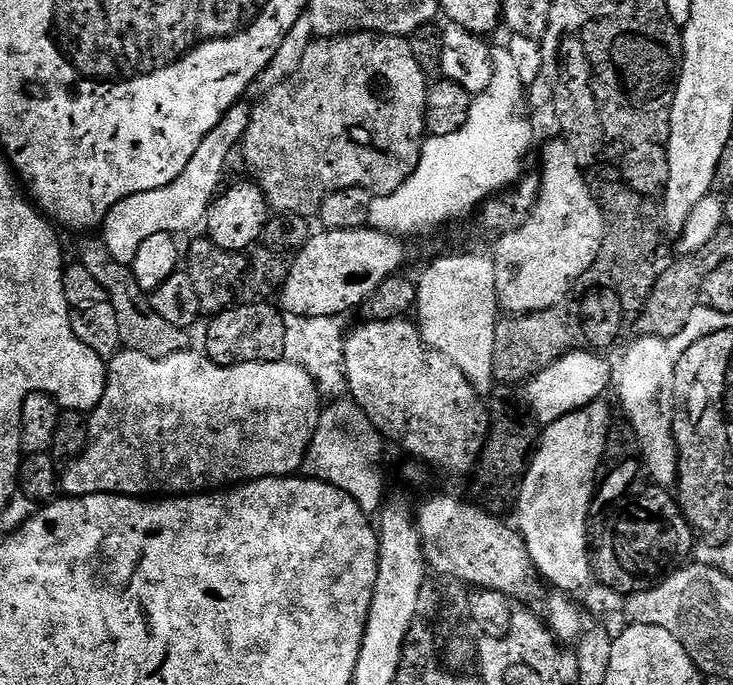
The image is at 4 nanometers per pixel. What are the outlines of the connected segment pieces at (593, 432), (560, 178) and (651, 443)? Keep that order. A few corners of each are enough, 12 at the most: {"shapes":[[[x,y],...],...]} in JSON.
{"shapes":[[[604,402],[547,425],[514,500],[533,569],[579,593]],[[563,138],[528,217],[490,252],[496,302],[554,306],[596,261],[604,215]],[[641,335],[620,368],[620,400],[653,485],[676,483],[676,360]]]}

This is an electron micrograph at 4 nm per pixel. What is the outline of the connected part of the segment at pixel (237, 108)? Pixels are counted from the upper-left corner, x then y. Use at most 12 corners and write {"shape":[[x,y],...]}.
{"shape":[[233,105],[174,183],[112,207],[102,237],[130,266],[146,238],[194,227],[248,129]]}

